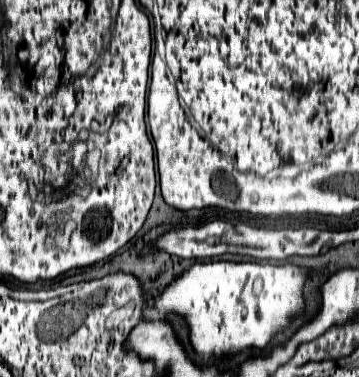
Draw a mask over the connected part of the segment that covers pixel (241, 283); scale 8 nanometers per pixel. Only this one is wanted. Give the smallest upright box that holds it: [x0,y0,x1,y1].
[155,263,307,357]

